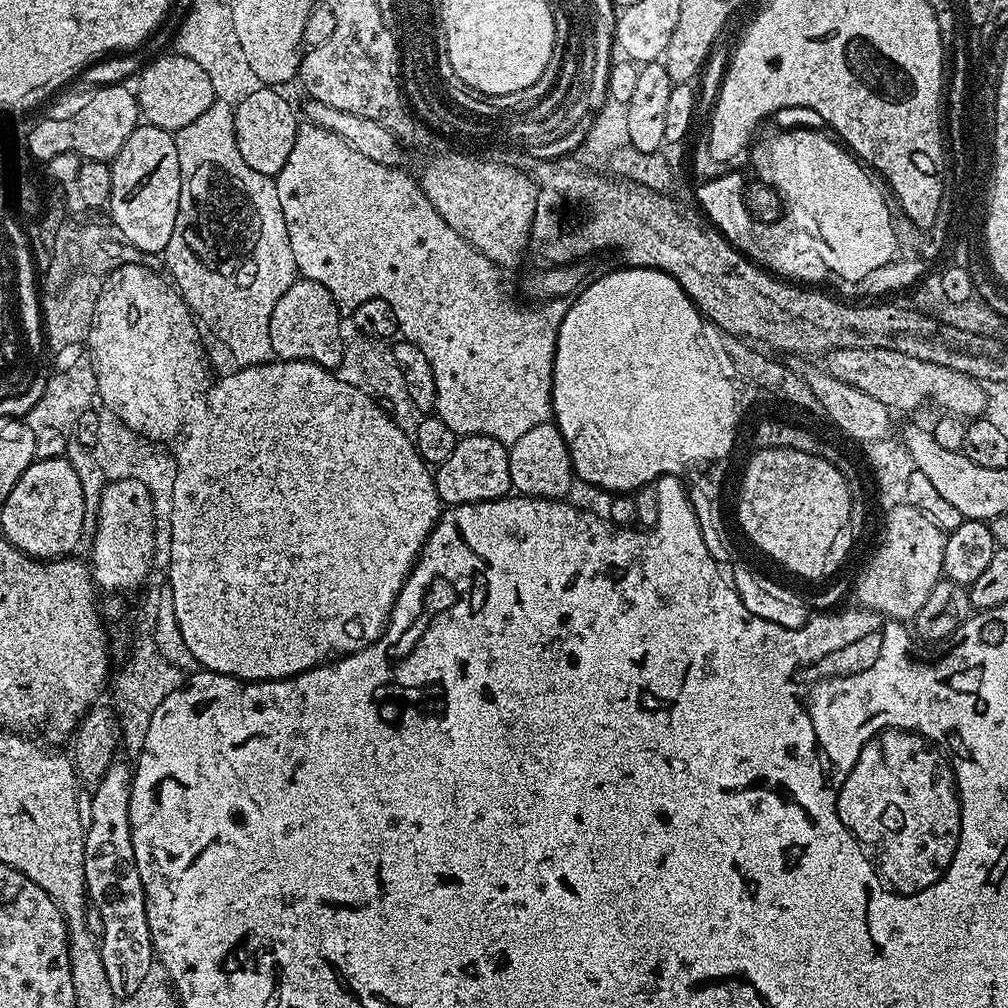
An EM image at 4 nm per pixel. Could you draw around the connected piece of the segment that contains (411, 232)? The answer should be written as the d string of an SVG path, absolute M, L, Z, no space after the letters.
M308 122L297 131L296 141L294 142L294 150L290 150L290 158L286 158L286 166L282 166L280 173L274 177L276 181L276 189L278 190L278 202L282 202L282 214L286 218L286 234L290 234L290 250L294 250L294 262L296 263L296 271L303 279L313 280L322 286L326 286L326 290L330 290L330 294L334 298L334 302L339 306L341 313L351 314L358 306L362 306L362 302L366 302L370 298L383 298L386 302L390 302L390 310L394 310L394 318L398 318L398 332L403 339L410 341L418 346L418 350L422 350L422 354L426 354L426 362L430 362L430 370L434 370L434 390L436 391L435 415L442 418L442 422L446 422L446 426L450 426L450 430L454 430L457 437L461 436L489 436L498 442L511 446L514 442L518 442L518 438L522 438L522 434L526 434L529 430L534 430L534 426L549 423L553 419L552 411L552 372L556 369L556 333L558 328L546 322L540 310L532 307L527 303L519 304L518 301L512 300L510 293L504 289L504 284L500 281L502 276L501 269L490 262L490 258L486 258L474 247L470 242L466 242L466 238L462 238L462 234L458 234L458 230L450 230L450 225L446 223L446 218L442 218L442 214L438 214L438 210L434 210L434 206L430 206L430 198L426 198L426 194L420 189L419 179L415 175L412 176L408 172L403 172L403 167L393 166L390 164L379 164L378 162L370 162L370 158L366 158L366 154L358 154L358 150L354 150L354 146L350 146L338 134L334 134L330 130L320 128L318 125Z

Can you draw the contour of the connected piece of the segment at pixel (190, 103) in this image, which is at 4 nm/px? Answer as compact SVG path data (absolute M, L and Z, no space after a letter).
M169 54L149 64L147 61L139 73L139 80L140 85L135 85L134 91L140 104L141 117L147 123L173 134L182 126L190 126L194 118L206 114L206 110L210 110L212 103L218 99L210 74L206 74L198 62L190 62L190 58L185 56Z

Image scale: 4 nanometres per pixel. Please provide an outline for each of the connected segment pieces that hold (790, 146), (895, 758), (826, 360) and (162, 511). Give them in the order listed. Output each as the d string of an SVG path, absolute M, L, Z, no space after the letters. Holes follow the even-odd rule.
M788 128L769 135L767 139L772 148L768 148L768 152L764 152L764 148L752 148L756 152L754 162L761 181L784 199L789 217L805 218L808 212L824 212L824 221L815 234L792 239L792 256L800 252L800 256L812 260L812 264L824 264L826 274L840 274L848 280L866 274L880 262L892 264L896 258L902 258L898 252L905 252L905 249L894 236L885 201L867 177L868 168L843 143L824 132ZM816 236L824 238L824 242L816 242ZM833 248L844 248L844 252L832 252ZM888 254L892 258L888 258ZM836 256L840 256L844 264L832 264Z
M883 728L872 737L870 743L858 754L858 762L850 770L846 782L842 782L836 808L840 812L840 821L852 832L852 837L860 844L869 860L872 861L873 868L876 869L880 879L885 885L893 889L903 889L904 876L912 876L915 872L928 872L932 868L932 863L936 860L936 852L951 854L958 850L960 841L960 787L956 784L956 775L952 772L952 765L940 745L918 732L909 732L906 728Z
M834 349L823 357L822 364L827 372L838 378L838 382L846 382L863 390L870 394L870 398L878 398L878 402L897 413L908 412L927 400L933 400L953 416L980 418L985 415L990 404L989 393L984 393L985 385L972 376L935 365L934 362L918 361L917 358L910 358L895 350Z
M107 410L100 412L99 437L94 453L98 465L107 473L108 480L121 480L122 478L134 478L150 490L150 498L156 515L156 552L152 555L152 572L158 574L167 573L170 566L170 542L172 535L168 529L167 516L171 514L174 506L174 478L176 477L176 461L172 459L171 452L161 445L154 444L144 436L140 436L134 430L130 430L113 413Z

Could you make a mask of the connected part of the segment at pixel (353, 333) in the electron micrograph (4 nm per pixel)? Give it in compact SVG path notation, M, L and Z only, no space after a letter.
M344 318L340 321L340 336L344 340L342 350L342 362L338 369L338 375L342 382L350 382L362 394L372 396L390 413L396 425L409 434L418 430L418 422L421 413L410 402L410 393L406 391L406 381L402 379L402 373L398 370L398 362L394 362L392 344L387 340L375 340L364 336L354 326L351 318Z

